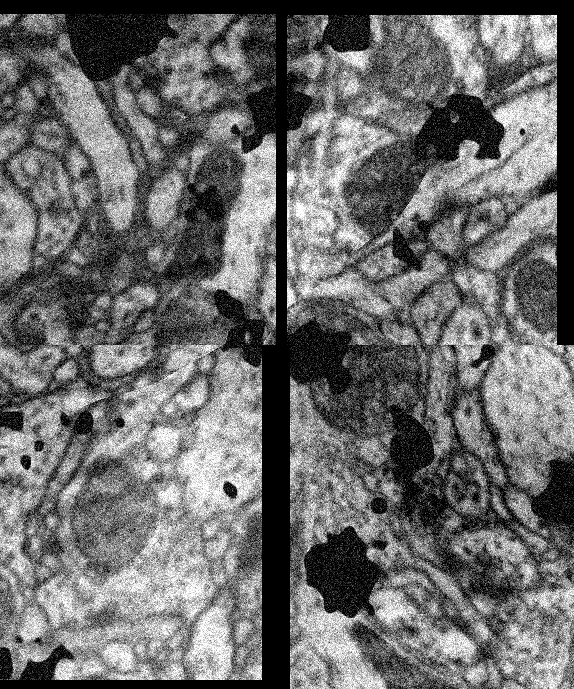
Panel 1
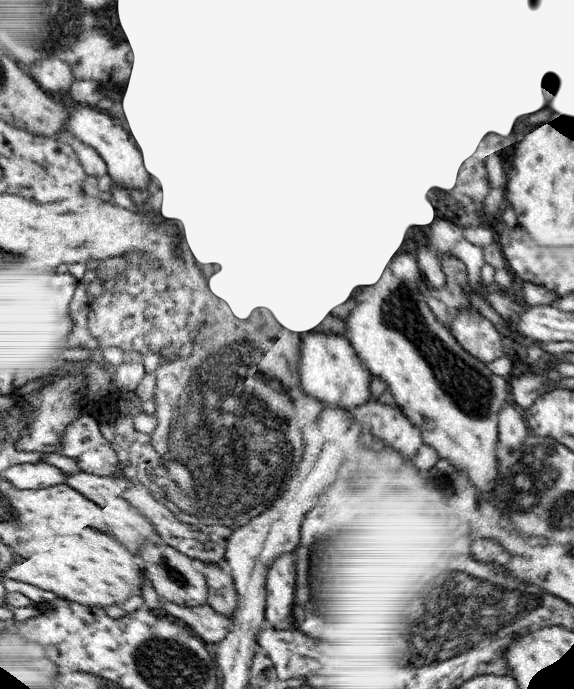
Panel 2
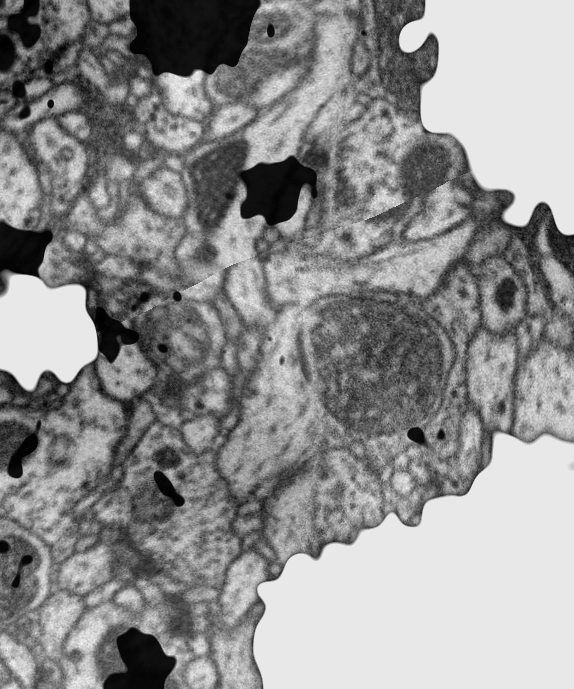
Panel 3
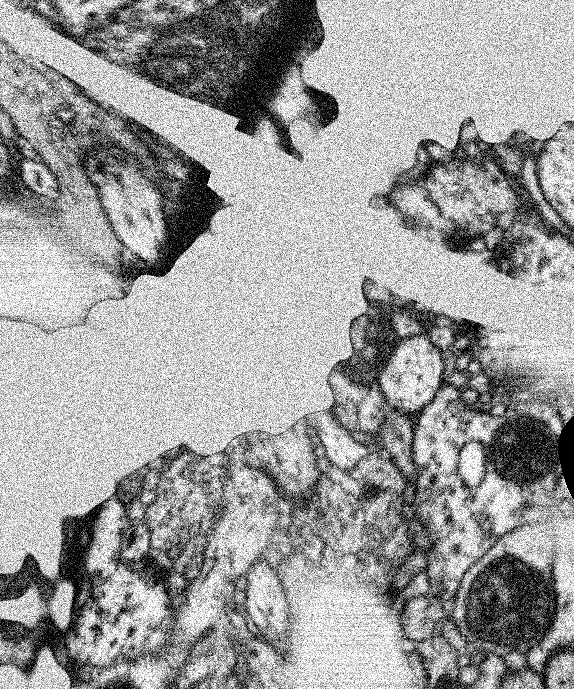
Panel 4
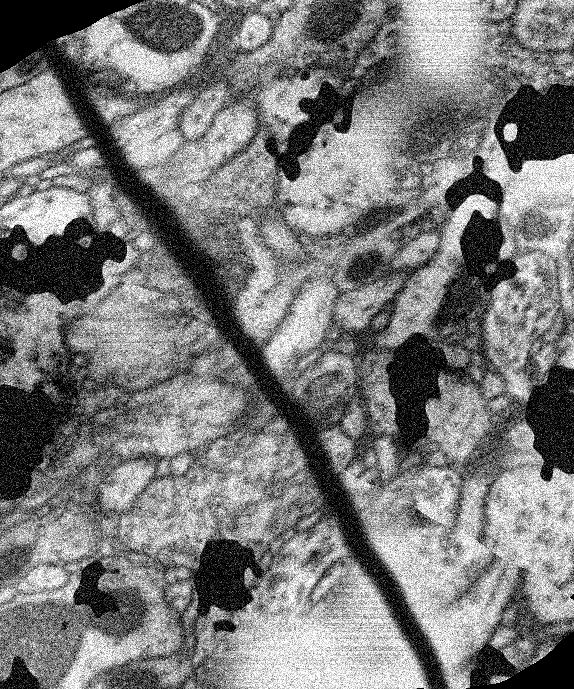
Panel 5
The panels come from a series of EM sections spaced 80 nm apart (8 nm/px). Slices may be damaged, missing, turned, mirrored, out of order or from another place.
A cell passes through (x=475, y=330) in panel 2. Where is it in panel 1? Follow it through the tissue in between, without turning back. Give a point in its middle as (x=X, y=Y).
(x=160, y=205)

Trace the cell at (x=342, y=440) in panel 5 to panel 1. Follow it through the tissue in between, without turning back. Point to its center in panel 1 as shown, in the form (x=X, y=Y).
(x=121, y=348)

